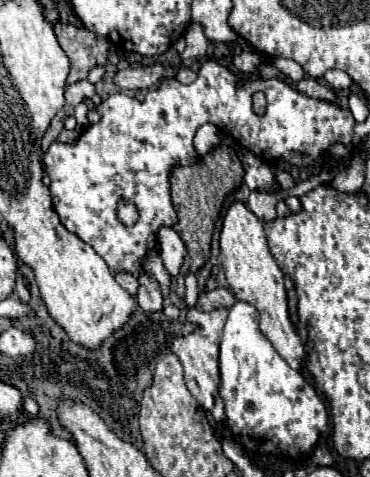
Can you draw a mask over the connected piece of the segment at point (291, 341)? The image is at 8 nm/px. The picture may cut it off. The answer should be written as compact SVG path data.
M239 202L231 204L231 208L227 210L227 214L223 218L221 256L223 256L221 266L225 270L227 282L231 286L231 292L235 294L235 298L241 302L249 302L251 306L255 306L259 310L261 332L269 338L269 342L275 346L275 350L285 358L285 362L293 370L303 372L305 346L289 318L283 272L269 252L261 220L245 204L239 204Z

